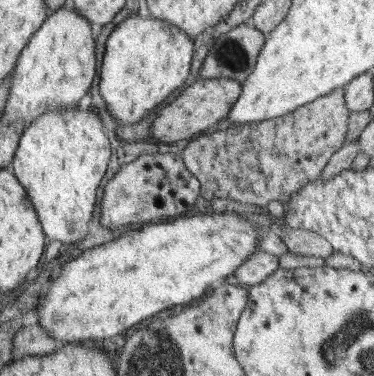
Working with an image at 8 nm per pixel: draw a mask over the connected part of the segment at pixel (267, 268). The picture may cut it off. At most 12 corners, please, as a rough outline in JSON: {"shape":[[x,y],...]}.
{"shape":[[261,250],[233,276],[251,287],[279,268],[280,257]]}

